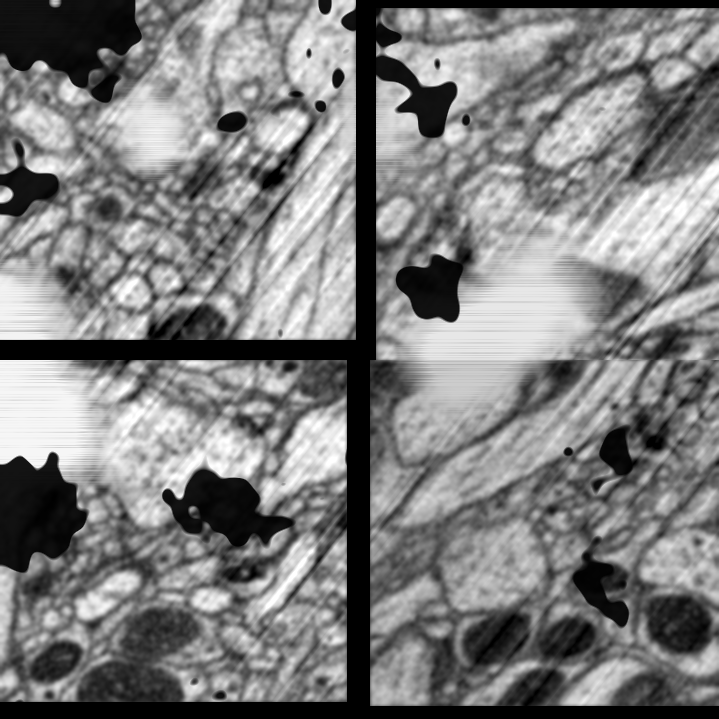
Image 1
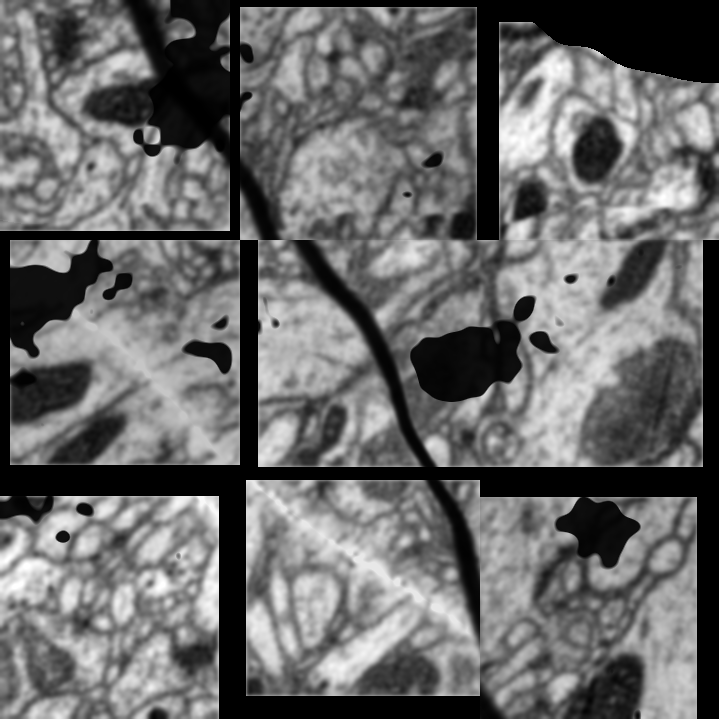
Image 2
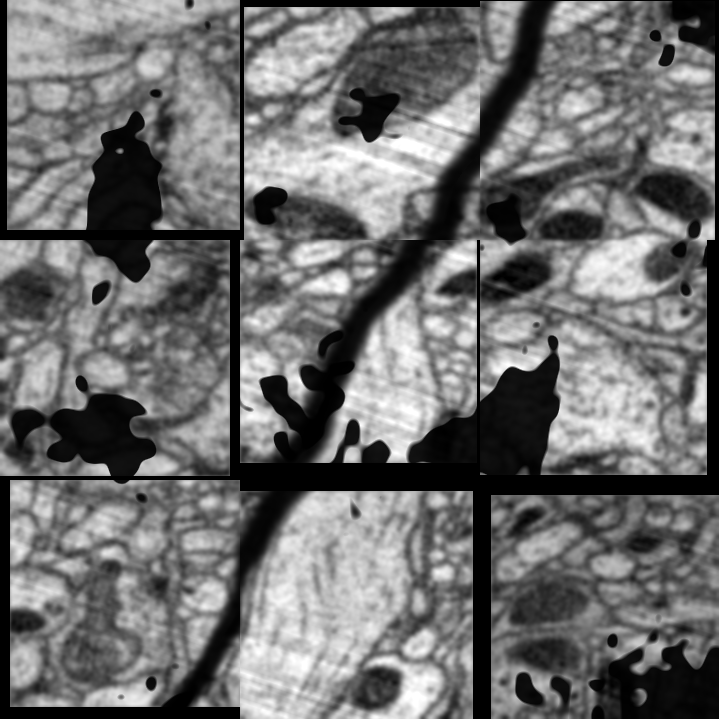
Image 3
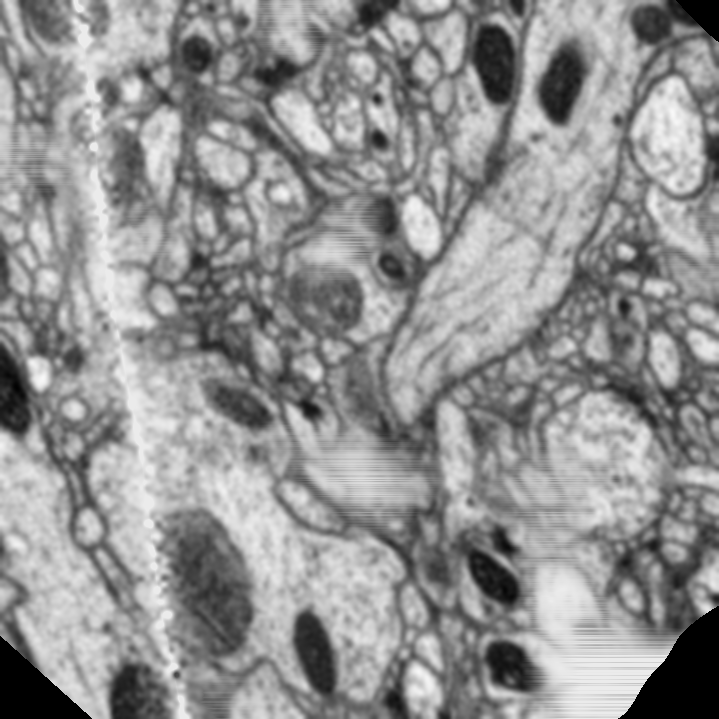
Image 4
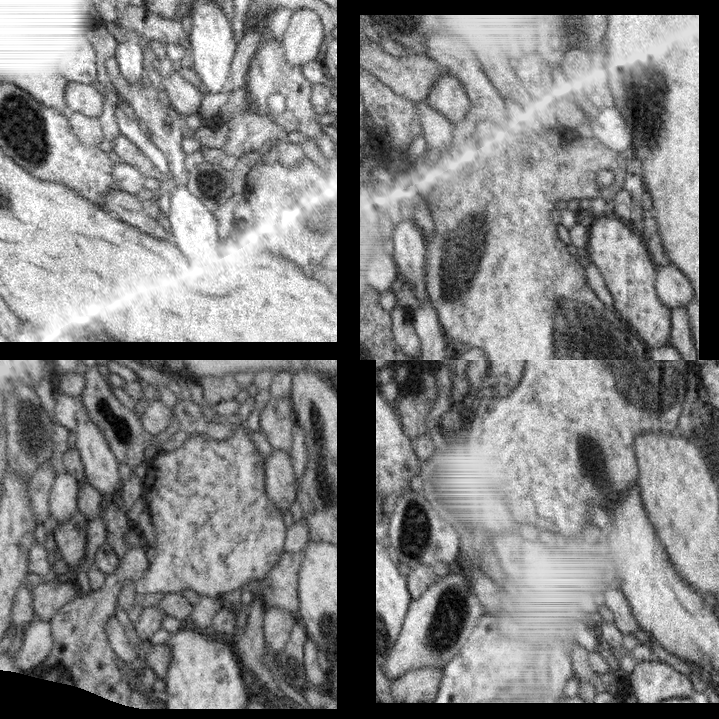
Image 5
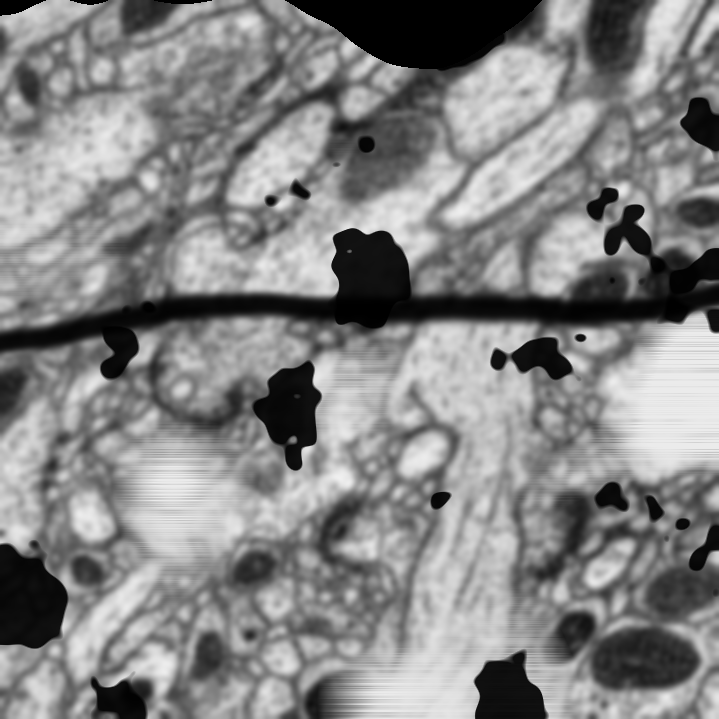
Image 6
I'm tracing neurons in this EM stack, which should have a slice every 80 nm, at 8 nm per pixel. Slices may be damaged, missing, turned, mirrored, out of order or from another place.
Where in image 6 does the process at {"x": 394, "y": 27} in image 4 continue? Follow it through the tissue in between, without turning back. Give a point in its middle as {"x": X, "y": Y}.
{"x": 280, "y": 657}

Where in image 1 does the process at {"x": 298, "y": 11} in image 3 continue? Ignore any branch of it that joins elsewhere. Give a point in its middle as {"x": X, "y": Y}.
{"x": 623, "y": 51}

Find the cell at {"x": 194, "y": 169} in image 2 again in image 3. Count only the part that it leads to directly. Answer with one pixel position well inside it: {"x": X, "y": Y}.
{"x": 613, "y": 593}

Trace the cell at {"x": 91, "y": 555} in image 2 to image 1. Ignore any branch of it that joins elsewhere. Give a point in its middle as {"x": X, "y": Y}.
{"x": 165, "y": 279}

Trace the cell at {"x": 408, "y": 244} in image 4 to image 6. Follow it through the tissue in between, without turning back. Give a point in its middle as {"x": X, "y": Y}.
{"x": 423, "y": 454}

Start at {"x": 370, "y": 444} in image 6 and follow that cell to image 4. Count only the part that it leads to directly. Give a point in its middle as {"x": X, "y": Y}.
{"x": 329, "y": 284}

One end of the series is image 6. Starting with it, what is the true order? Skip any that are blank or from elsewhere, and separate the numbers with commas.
6, 1, 3, 5, 4, 2

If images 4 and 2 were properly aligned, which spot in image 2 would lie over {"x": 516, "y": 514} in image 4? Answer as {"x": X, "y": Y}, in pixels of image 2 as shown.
{"x": 402, "y": 223}

